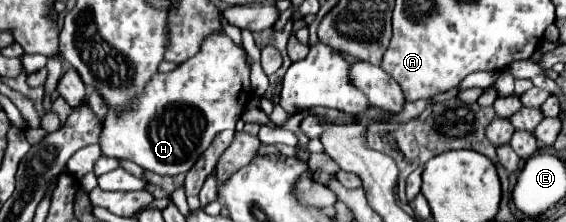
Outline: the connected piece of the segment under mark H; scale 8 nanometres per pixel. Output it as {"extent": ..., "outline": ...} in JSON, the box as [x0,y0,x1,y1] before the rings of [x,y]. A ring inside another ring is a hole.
{"extent":[99,32,251,176],"outline":[[[225,32],[209,34],[201,42],[201,50],[193,58],[185,60],[167,74],[157,72],[145,84],[145,90],[137,94],[137,98],[133,98],[129,106],[125,106],[125,110],[113,110],[113,106],[109,106],[101,130],[101,142],[99,142],[101,152],[105,156],[131,160],[139,164],[143,170],[151,170],[157,174],[167,174],[167,176],[185,174],[195,164],[195,160],[209,148],[215,134],[235,128],[249,98],[251,98],[249,62],[243,46],[235,44]]]}

